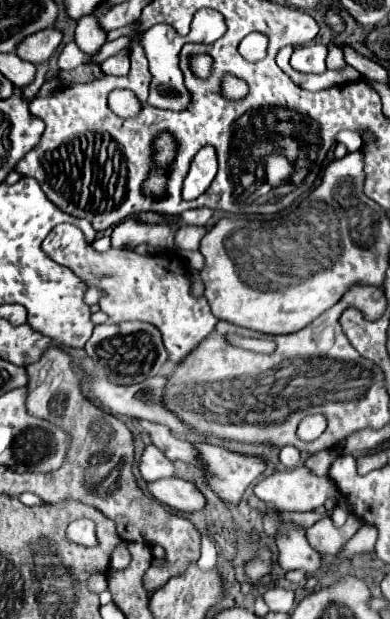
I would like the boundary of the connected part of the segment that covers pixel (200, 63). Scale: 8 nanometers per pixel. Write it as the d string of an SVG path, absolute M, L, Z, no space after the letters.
M199 55L193 59L193 71L199 75L199 77L207 77L209 75L209 69L211 69L211 57L207 55Z

